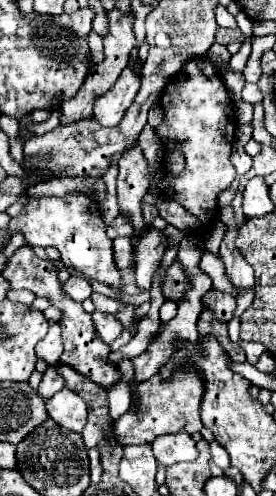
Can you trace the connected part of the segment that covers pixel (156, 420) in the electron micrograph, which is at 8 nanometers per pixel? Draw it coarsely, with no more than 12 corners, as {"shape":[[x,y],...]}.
{"shape":[[181,369],[133,389],[113,429],[121,445],[203,429],[201,377]]}

